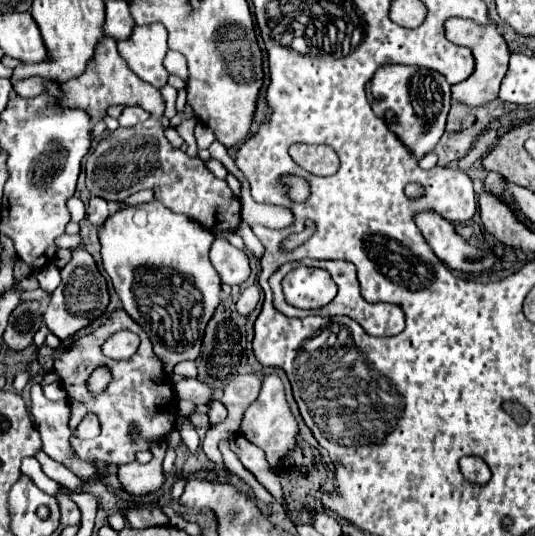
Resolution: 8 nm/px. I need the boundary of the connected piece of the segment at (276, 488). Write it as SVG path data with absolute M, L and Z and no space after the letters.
M228 439L228 443L230 443L230 449L242 461L242 465L258 479L258 483L264 485L276 497L276 501L280 501L280 505L286 505L280 477L266 463L264 451L260 451L260 447L256 447L256 445L248 443L248 439Z

